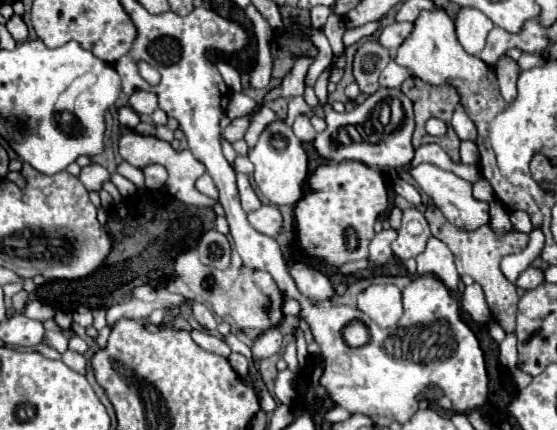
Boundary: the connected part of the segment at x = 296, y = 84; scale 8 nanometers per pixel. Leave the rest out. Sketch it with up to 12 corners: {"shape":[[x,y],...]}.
{"shape":[[313,58],[295,62],[281,86],[271,90],[267,98],[301,96],[305,76]]}

